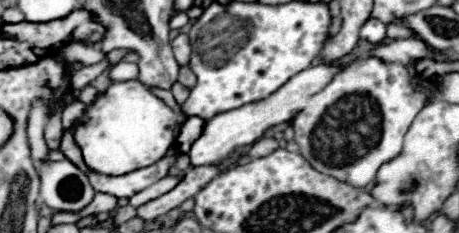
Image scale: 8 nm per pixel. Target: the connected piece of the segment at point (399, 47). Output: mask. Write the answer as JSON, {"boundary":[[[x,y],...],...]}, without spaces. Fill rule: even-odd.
{"boundary":[[[406,38],[406,40],[394,40],[390,44],[380,44],[374,48],[372,54],[388,62],[402,62],[410,66],[416,64],[420,58],[428,56],[428,46],[420,38]]]}

